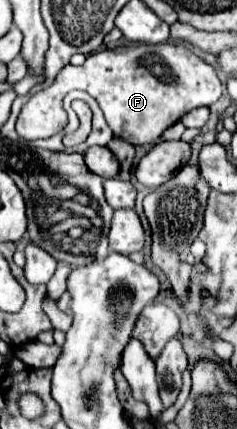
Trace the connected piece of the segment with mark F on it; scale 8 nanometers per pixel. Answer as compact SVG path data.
M123 45L89 55L81 67L67 65L55 77L53 85L31 95L17 119L19 137L25 141L43 139L43 113L51 113L53 91L57 91L57 99L63 101L63 95L71 89L89 91L89 95L97 99L113 133L133 145L155 143L161 133L185 113L195 107L211 107L221 99L217 71L191 49L177 49L173 45Z

